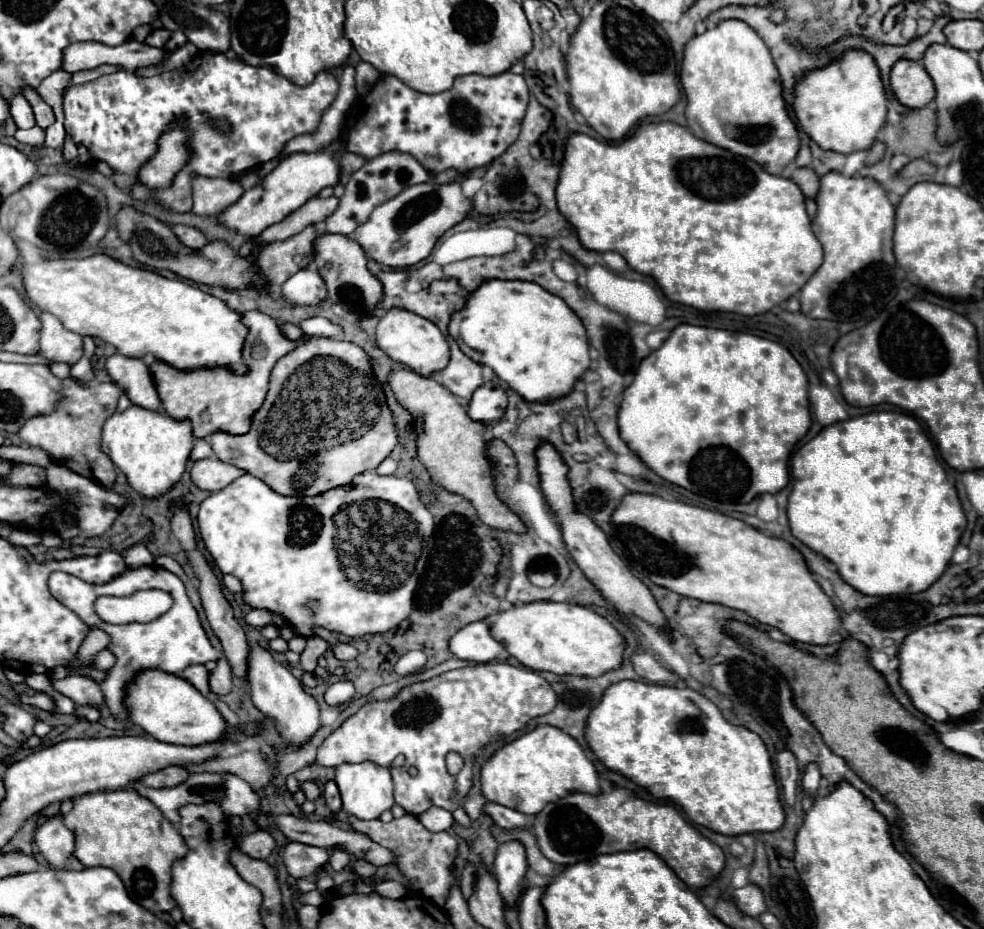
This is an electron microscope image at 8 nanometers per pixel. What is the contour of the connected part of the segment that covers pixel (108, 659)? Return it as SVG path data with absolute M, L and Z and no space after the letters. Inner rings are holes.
M105 649L105 651L101 651L97 657L95 657L95 667L97 669L111 669L115 665L115 655L111 655L111 651L109 649Z

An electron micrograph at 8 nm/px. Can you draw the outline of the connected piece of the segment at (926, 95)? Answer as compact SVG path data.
M901 59L899 63L895 63L889 81L897 101L909 109L921 109L935 97L931 77L917 61Z

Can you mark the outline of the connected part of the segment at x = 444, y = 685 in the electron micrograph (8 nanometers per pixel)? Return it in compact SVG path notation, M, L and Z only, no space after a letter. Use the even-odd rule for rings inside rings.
M481 663L481 665L469 665L469 667L463 667L463 669L455 669L455 671L447 671L447 673L443 673L443 675L437 675L437 677L433 677L433 679L429 679L429 681L419 681L419 683L407 685L407 687L403 687L403 689L397 693L397 697L393 697L393 699L367 701L355 715L351 715L337 731L333 731L333 733L321 743L321 747L319 747L319 751L317 751L317 761L315 761L315 763L317 763L317 765L323 765L323 767L339 767L339 765L343 765L343 763L363 763L363 761L371 761L371 763L381 765L381 767L387 767L387 769L391 771L393 785L395 785L395 803L401 805L401 807L403 807L405 811L409 811L411 815L421 815L423 811L427 811L427 809L433 807L433 805L435 805L435 807L441 807L441 809L447 809L447 811L455 811L455 809L463 807L463 801L467 799L467 795L469 795L469 791L471 791L471 787L473 787L473 763L475 763L475 759L485 751L485 747L491 745L491 743L497 743L499 739L503 739L503 737L507 737L507 735L517 733L517 731L523 729L531 719L541 717L541 715L547 715L547 713L551 713L553 709L555 709L555 691L553 691L553 687L551 687L539 673L535 673L535 671L527 669L527 667L515 667L515 665L509 665L509 663ZM449 751L457 751L457 753L465 759L465 765L463 765L463 769L461 769L457 775L449 775L449 773L447 773L445 755L447 755ZM397 755L403 755L403 757L405 757L405 763L403 763L403 767L399 767L399 769L391 769L391 763L395 761ZM411 767L417 769L417 777L411 777L411 775L409 775L409 769L411 769Z

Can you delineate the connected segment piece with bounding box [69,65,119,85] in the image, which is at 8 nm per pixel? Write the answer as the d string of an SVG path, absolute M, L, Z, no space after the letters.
M103 65L103 67L91 69L91 71L79 71L79 73L71 75L71 83L69 83L69 85L79 85L79 83L95 81L97 77L101 77L101 75L107 75L107 73L113 73L115 69L119 69L119 67L109 67L109 65Z

